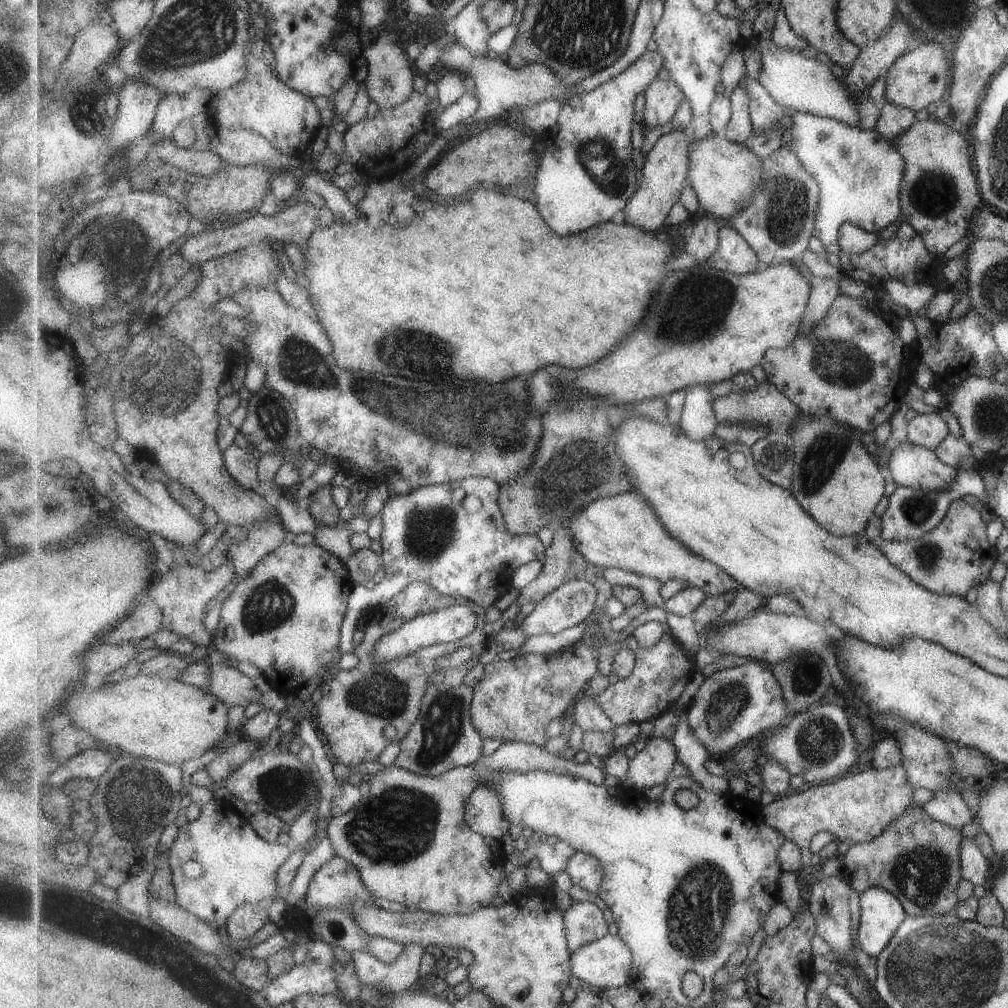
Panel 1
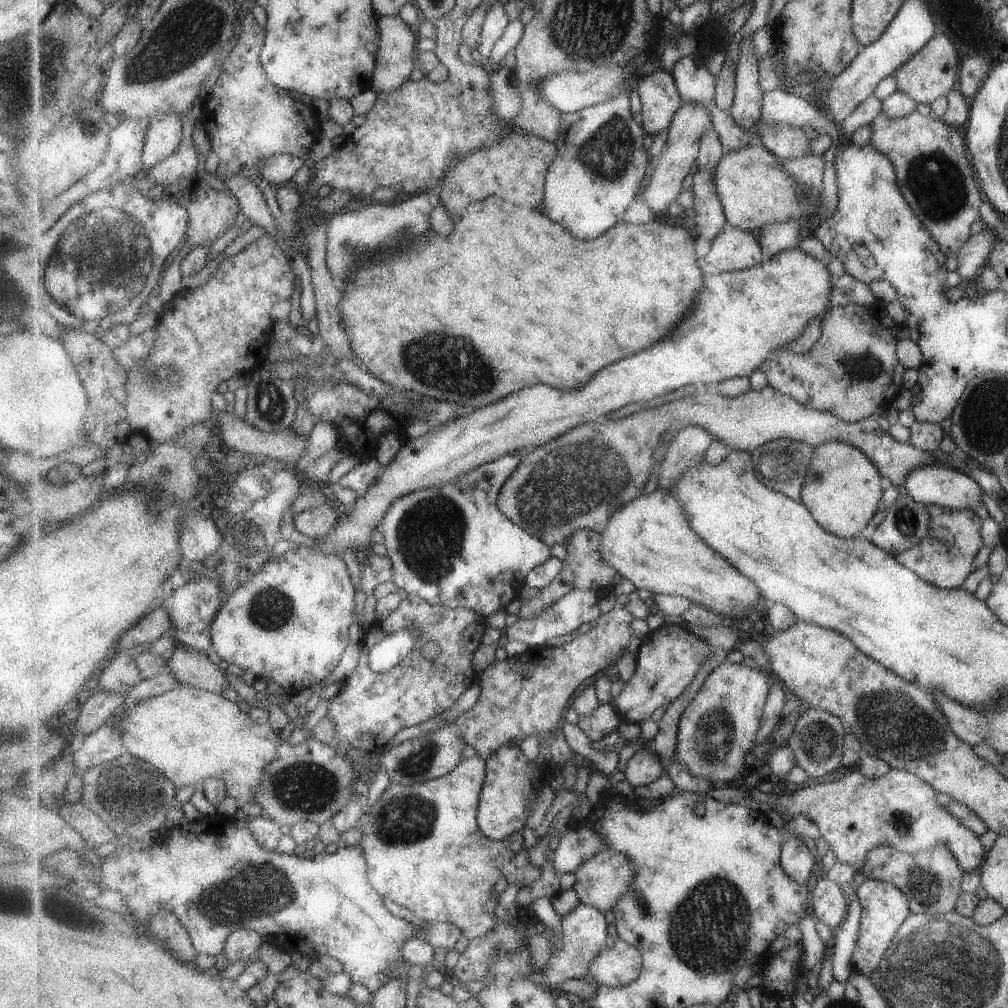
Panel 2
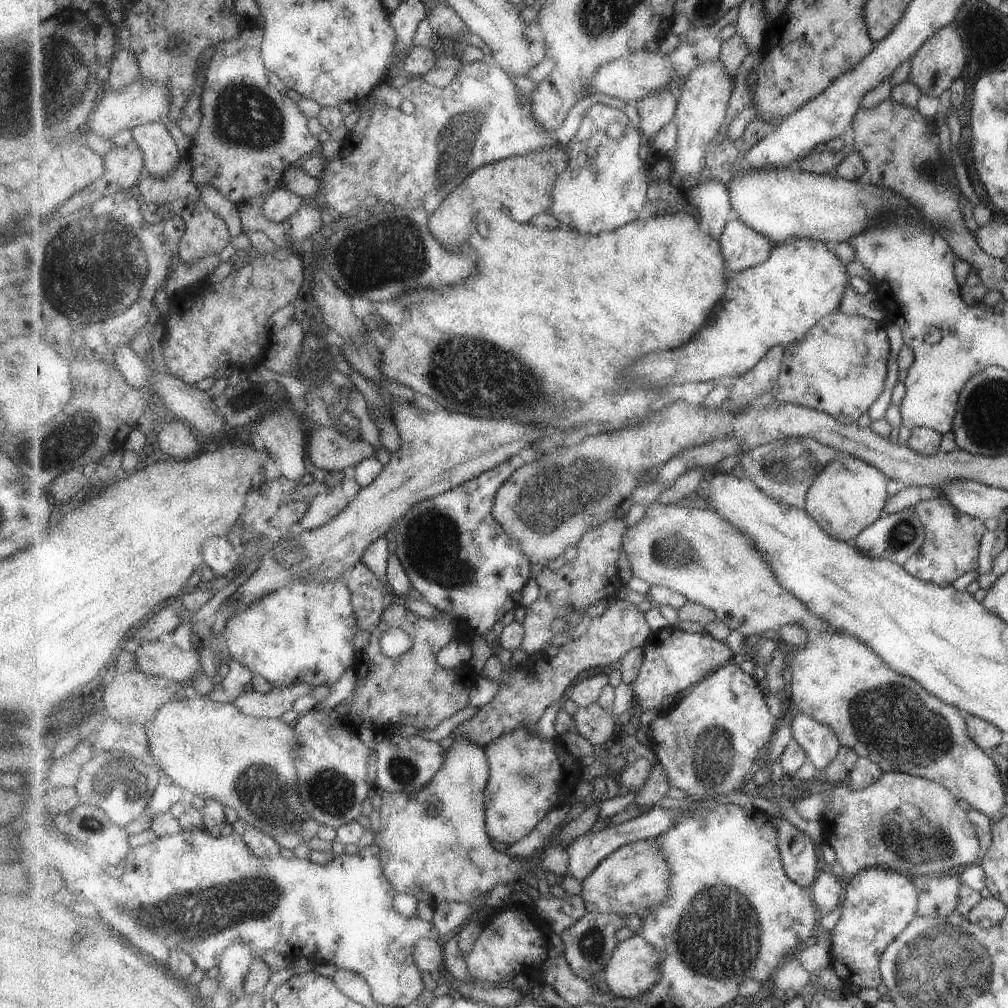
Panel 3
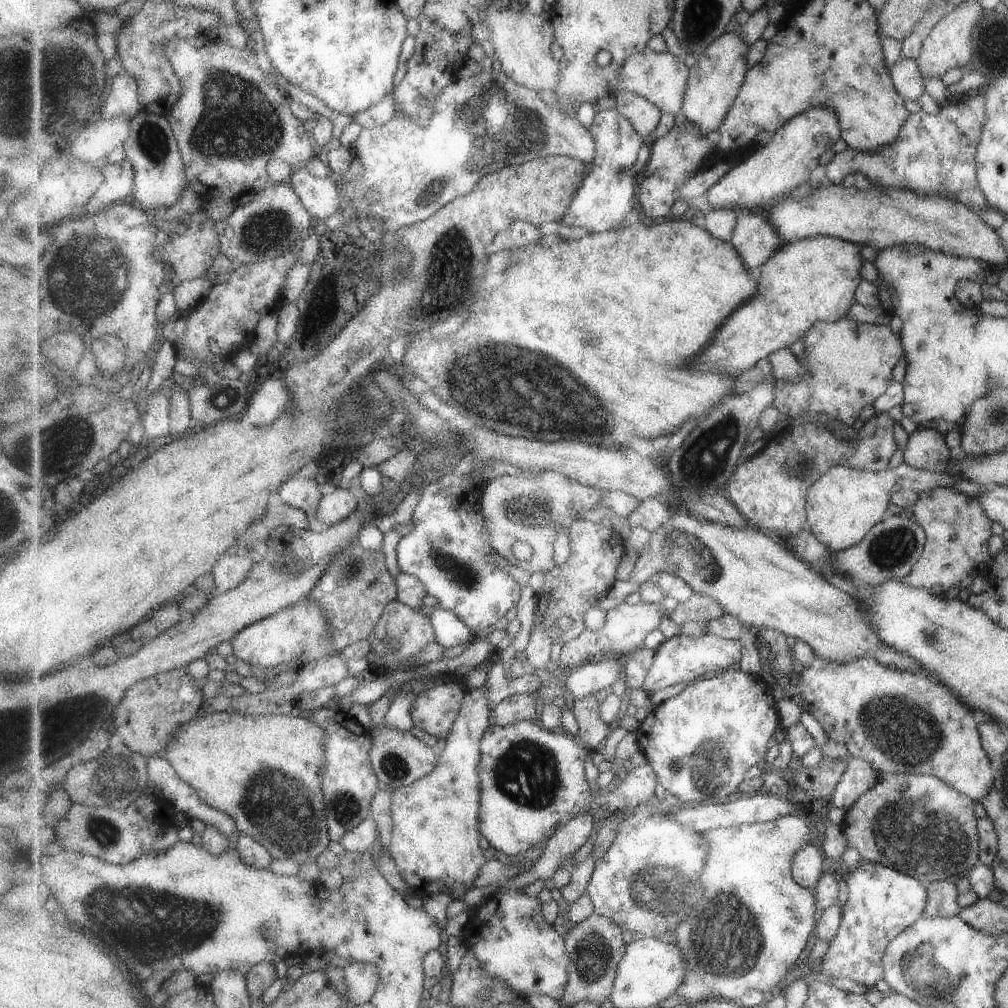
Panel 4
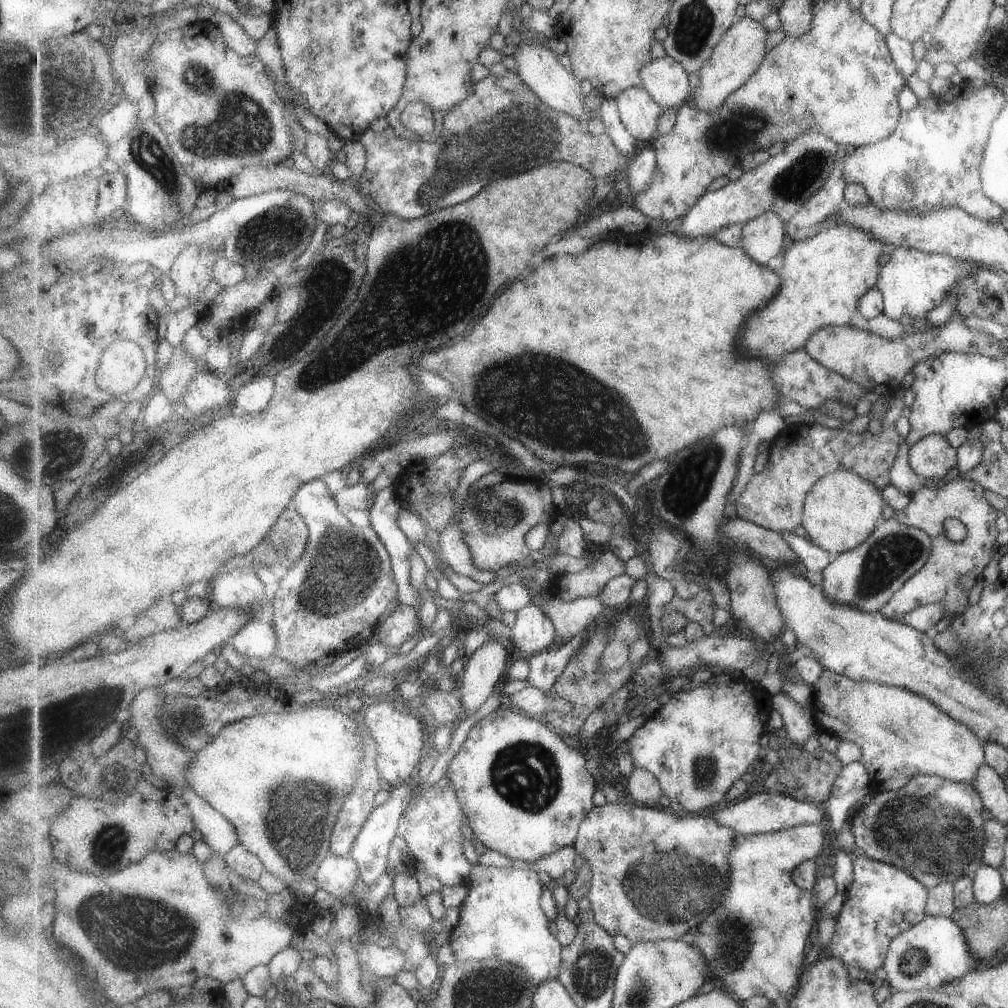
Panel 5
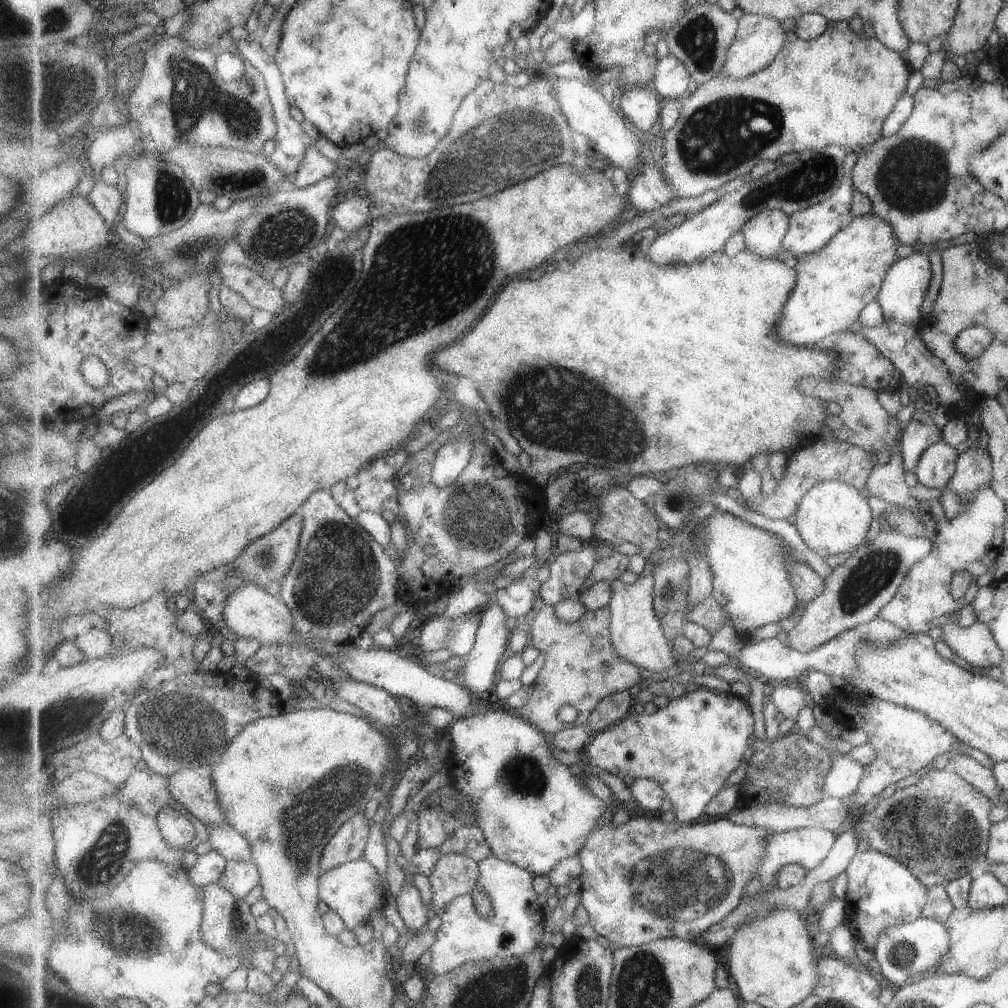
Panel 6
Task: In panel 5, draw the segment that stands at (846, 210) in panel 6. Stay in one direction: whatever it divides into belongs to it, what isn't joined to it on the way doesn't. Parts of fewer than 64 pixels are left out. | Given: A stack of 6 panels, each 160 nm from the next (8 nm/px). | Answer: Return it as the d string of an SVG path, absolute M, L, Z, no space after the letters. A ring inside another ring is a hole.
M837 160L834 171L829 175L825 184L805 203L805 206L788 223L786 229L794 242L808 239L811 228L816 228L817 233L832 224L832 216L840 211L840 204L846 198L846 187L848 181L844 175L844 162Z

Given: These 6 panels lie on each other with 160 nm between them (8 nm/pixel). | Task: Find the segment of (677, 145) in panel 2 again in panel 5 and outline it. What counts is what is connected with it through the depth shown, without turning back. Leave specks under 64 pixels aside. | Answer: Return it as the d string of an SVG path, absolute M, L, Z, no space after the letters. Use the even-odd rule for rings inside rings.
M744 16L737 21L715 47L713 56L707 61L707 64L697 72L699 85L695 91L691 92L689 101L706 111L720 107L728 96L743 87L764 63L765 57L770 51L765 46L767 36L769 34L761 21L753 20L749 16Z

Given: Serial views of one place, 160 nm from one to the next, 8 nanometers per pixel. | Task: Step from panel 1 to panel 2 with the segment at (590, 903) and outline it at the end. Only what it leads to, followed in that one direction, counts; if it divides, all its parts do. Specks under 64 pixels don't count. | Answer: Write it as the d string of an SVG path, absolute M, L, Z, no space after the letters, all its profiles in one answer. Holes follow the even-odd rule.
M581 903L573 912L561 918L563 946L554 952L547 968L543 972L521 974L528 982L543 985L558 992L558 986L569 979L583 979L590 972L592 962L605 950L605 942L609 938L609 924L603 911Z

